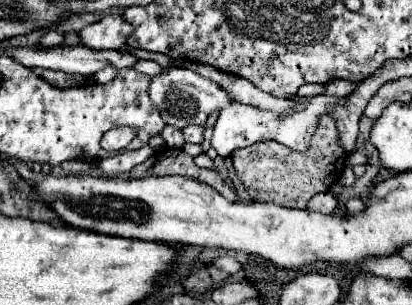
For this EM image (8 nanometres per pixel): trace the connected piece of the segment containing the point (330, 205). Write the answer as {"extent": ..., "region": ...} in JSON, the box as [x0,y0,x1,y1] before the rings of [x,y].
{"extent":[308,195,336,213],"region":[[[314,195],[314,199],[310,199],[308,211],[316,211],[316,213],[332,213],[336,209],[336,199],[334,195]]]}

